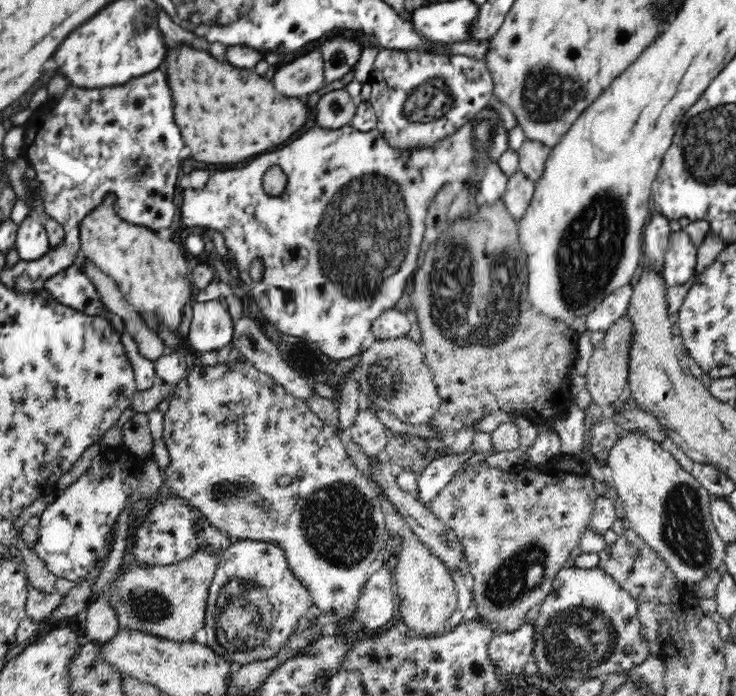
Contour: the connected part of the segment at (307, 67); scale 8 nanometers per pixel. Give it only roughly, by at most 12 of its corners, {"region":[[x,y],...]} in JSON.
{"region":[[321,52],[275,67],[276,92],[305,100],[325,86]]}

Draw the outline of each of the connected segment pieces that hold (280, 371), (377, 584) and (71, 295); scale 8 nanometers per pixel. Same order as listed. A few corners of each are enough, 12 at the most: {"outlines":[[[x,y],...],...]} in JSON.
{"outlines":[[[245,315],[231,344],[243,360],[292,396],[316,396],[314,384],[282,362],[278,348]],[[385,566],[368,578],[357,601],[362,626],[391,625],[397,595]],[[75,262],[47,278],[54,299],[87,315],[103,307]]]}

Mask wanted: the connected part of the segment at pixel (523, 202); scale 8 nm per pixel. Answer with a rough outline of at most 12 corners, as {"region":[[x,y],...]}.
{"region":[[522,171],[508,178],[504,204],[520,221],[530,206],[535,182]]}

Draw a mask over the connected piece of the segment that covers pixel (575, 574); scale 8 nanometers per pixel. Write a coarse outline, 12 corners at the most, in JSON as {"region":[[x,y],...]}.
{"region":[[562,568],[535,610],[552,678],[650,656],[637,601],[604,569]]}

